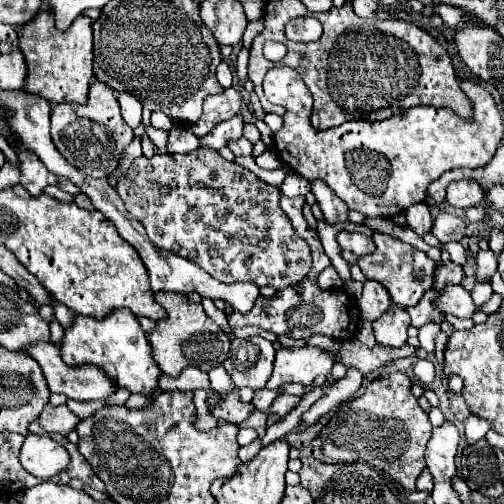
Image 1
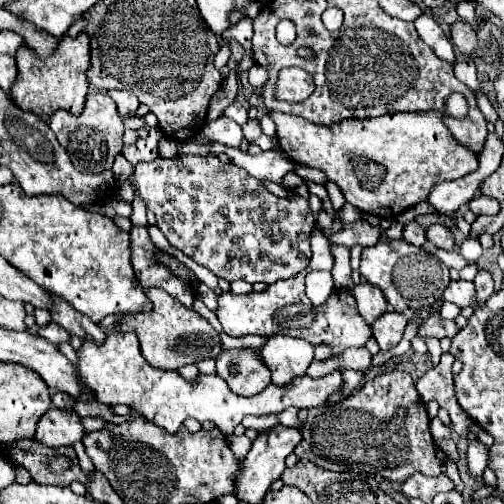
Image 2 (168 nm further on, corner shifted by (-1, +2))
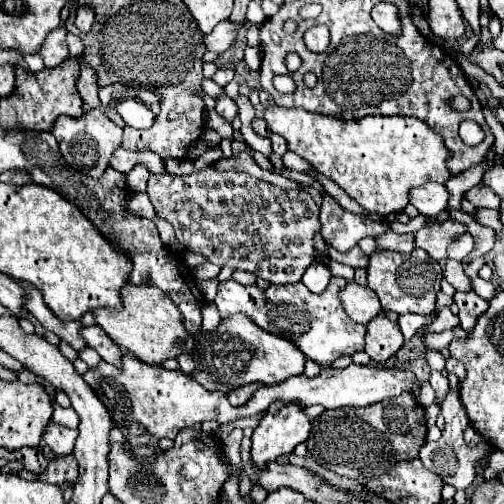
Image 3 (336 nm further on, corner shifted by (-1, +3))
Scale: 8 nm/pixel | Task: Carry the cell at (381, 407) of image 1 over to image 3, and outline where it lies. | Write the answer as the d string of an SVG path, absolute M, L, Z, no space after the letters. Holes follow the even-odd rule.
M402 393L394 399L386 399L368 407L324 411L320 417L312 419L312 431L306 445L308 453L330 471L356 481L368 481L376 475L384 475L402 459L418 457L424 441L424 407L418 405L410 393Z

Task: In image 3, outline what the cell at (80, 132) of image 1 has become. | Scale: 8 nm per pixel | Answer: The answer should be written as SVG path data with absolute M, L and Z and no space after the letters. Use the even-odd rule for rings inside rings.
M90 109L80 119L72 119L72 117L64 117L64 115L58 117L52 127L52 135L56 137L60 153L66 159L66 163L76 173L82 173L88 177L100 177L108 167L110 155L122 143L122 129L118 125L114 125L100 109Z

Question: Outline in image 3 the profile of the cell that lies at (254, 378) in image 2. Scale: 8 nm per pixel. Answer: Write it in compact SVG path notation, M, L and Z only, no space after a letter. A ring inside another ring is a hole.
M252 383L252 385L244 385L244 387L238 387L234 389L230 395L228 395L228 401L232 405L246 405L246 401L250 401L250 397L254 395L256 389L260 389L262 383Z

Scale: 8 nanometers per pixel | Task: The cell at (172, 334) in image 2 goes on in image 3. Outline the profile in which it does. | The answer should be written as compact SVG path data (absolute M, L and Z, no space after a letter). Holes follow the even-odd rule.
M126 283L120 289L122 309L92 309L96 325L118 343L126 353L148 365L160 365L164 359L174 359L180 353L192 353L196 339L186 333L178 307L154 285L132 285Z

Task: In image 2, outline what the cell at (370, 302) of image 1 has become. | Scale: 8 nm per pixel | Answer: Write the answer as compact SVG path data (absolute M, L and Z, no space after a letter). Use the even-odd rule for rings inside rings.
M362 282L362 284L354 286L352 294L356 298L358 312L362 314L366 324L372 324L376 318L380 318L388 310L388 302L386 302L382 290L378 290L376 286L370 286L370 282Z

